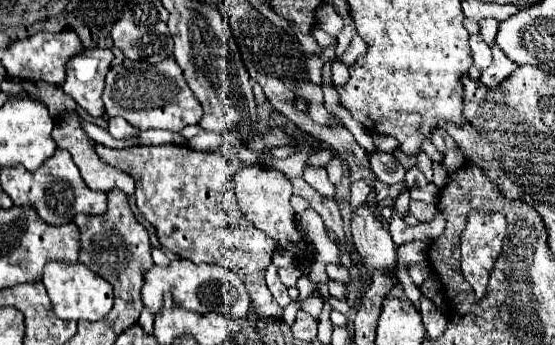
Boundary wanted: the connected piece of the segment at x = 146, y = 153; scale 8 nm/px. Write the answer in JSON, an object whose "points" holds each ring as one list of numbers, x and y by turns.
{"points":[[95,143,95,153,107,165,123,169,135,179,139,213,155,227,159,243,193,263,217,263,243,279,253,309,265,319,279,319,281,307,273,301,265,285,265,267,271,263,275,243,249,225,237,207,233,193,233,173,243,167,235,157,221,153,193,151,177,145,133,145,109,149]]}

